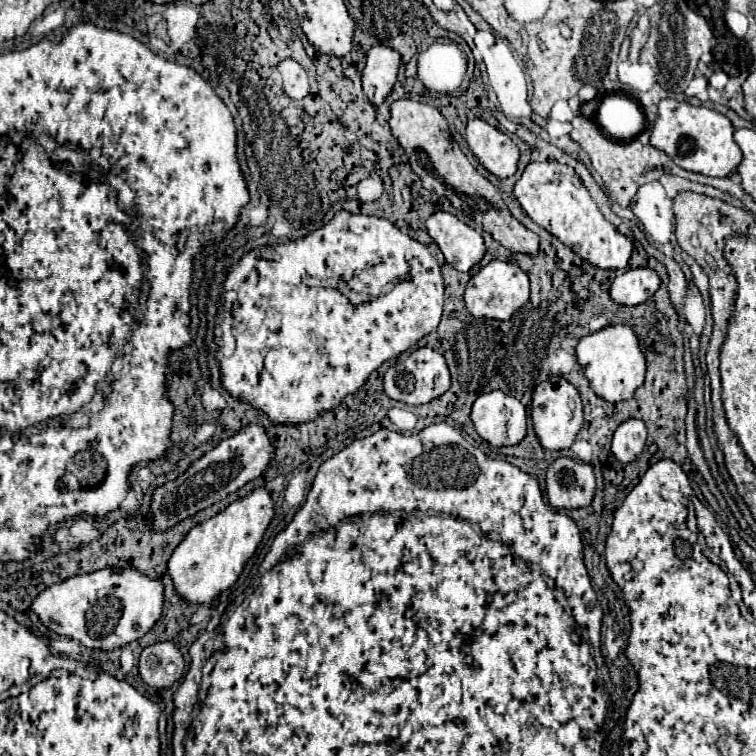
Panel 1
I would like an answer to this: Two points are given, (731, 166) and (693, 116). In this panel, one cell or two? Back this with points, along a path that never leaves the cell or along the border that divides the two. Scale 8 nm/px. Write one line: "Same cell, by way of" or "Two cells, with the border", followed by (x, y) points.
Same cell, by way of (714, 142)

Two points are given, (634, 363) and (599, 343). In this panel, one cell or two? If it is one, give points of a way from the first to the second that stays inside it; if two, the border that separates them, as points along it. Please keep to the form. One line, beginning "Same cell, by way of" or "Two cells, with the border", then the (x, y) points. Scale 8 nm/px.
Same cell, by way of (617, 353)

